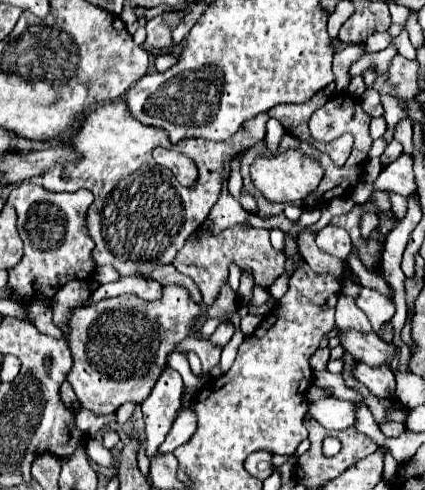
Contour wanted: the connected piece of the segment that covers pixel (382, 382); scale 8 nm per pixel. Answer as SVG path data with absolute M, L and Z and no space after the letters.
M357 362L353 368L353 376L369 388L377 398L393 398L395 394L395 376L389 366L365 366L365 362Z

